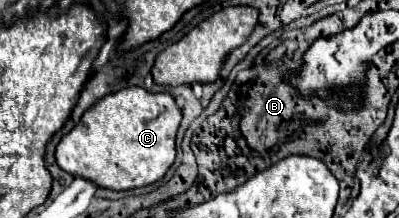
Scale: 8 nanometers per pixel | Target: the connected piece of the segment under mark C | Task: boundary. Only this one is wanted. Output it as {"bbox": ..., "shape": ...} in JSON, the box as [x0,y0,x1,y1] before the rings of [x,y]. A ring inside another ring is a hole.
{"bbox":[57,86,181,190],"shape":[[[139,86],[123,88],[101,98],[79,124],[57,144],[57,164],[101,188],[131,190],[149,186],[165,176],[175,162],[175,134],[181,124],[181,108],[167,92],[147,92]]]}

